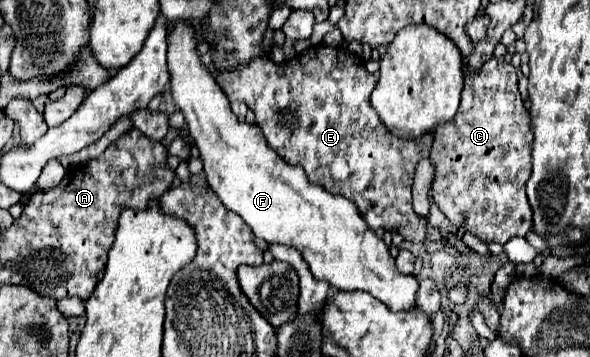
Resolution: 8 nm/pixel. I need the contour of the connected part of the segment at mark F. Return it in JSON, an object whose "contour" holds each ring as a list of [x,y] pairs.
{"contour":[[[178,22],[168,38],[170,90],[186,118],[190,138],[200,150],[208,184],[222,204],[236,212],[252,228],[256,238],[268,244],[296,248],[308,262],[316,280],[324,280],[346,292],[370,292],[386,306],[396,306],[396,310],[412,308],[418,280],[396,270],[388,246],[366,226],[356,204],[308,182],[300,166],[286,164],[268,148],[258,126],[238,122],[226,94],[202,66],[196,46],[194,30]]]}

